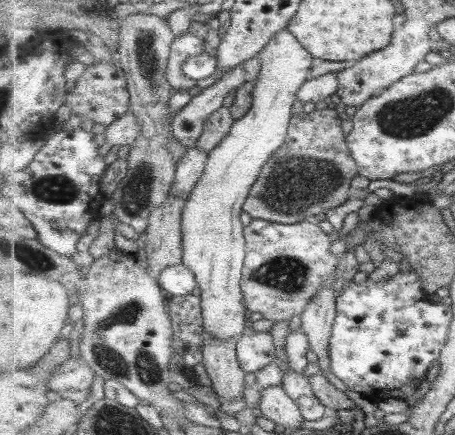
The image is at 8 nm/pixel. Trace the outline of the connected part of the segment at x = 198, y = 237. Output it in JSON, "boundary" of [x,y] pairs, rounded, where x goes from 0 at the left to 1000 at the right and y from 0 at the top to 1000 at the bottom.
{"boundary":[[[618,69],[567,124],[571,168],[560,179],[554,251],[521,276],[501,313],[464,349],[451,395],[429,423],[402,490],[407,605],[431,634],[446,697],[448,754],[459,770],[503,782],[547,754],[530,685],[541,595],[541,543],[530,492],[580,377],[633,324],[653,214],[681,177],[688,129],[635,69]]]}

